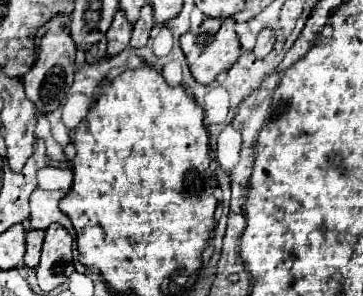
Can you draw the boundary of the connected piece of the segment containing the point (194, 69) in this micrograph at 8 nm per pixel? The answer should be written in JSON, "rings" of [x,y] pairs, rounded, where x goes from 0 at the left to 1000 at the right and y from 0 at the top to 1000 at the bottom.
{"rings":[[[565,57],[565,71],[548,84],[548,98],[510,111],[493,132],[493,145],[499,145],[499,166],[515,193],[515,213],[521,213],[521,233],[532,247],[537,274],[554,287],[587,280],[592,260],[609,240],[625,240],[653,206],[653,193],[664,186],[664,152],[658,152],[653,111],[647,111],[647,71],[636,57],[625,57],[625,64]]]}

